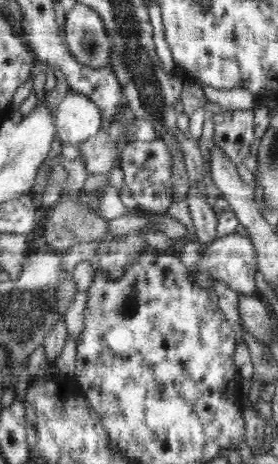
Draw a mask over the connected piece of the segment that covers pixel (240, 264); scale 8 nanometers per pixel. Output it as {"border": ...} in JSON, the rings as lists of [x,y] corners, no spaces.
{"border":[[[231,232],[223,238],[217,238],[201,252],[201,255],[196,266],[188,268],[191,279],[195,280],[194,274],[201,273],[207,278],[227,283],[229,287],[237,291],[237,294],[258,296],[259,293],[255,287],[255,272],[258,269],[258,262],[253,241],[247,233]]]}

